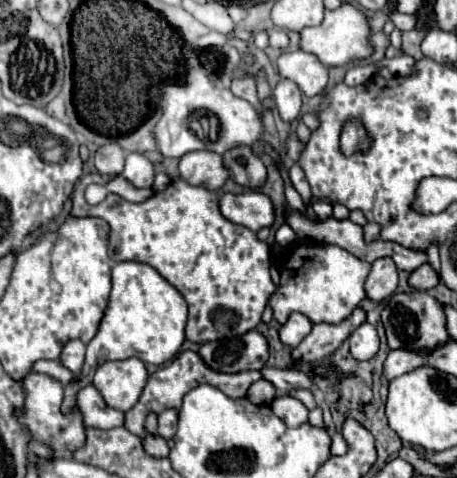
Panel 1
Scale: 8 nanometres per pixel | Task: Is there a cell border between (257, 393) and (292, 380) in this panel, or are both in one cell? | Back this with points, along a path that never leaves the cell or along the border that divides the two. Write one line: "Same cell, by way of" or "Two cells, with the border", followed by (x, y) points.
Two cells, with the border (262, 378), (267, 379), (267, 381), (271, 381), (271, 383), (273, 383), (273, 385), (277, 388), (279, 395)

